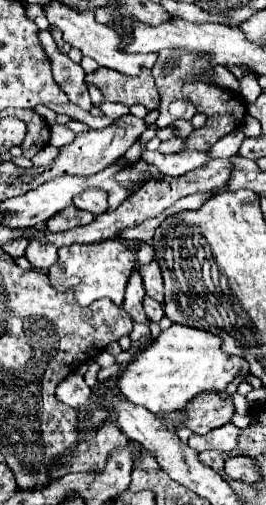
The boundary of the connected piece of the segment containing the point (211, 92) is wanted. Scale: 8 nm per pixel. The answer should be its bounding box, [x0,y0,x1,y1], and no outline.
[182,83,246,151]

